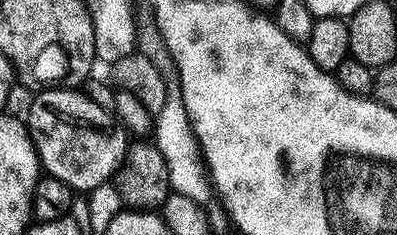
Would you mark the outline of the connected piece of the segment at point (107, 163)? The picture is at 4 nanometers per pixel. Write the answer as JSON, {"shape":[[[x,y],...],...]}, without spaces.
{"shape":[[[52,87],[36,92],[32,97],[35,98],[27,109],[25,124],[42,172],[48,177],[56,177],[73,191],[90,191],[99,184],[110,182],[123,162],[129,144],[128,130],[120,127],[108,110],[97,107],[97,103],[93,103],[93,99],[89,99],[86,92],[79,89]]]}

